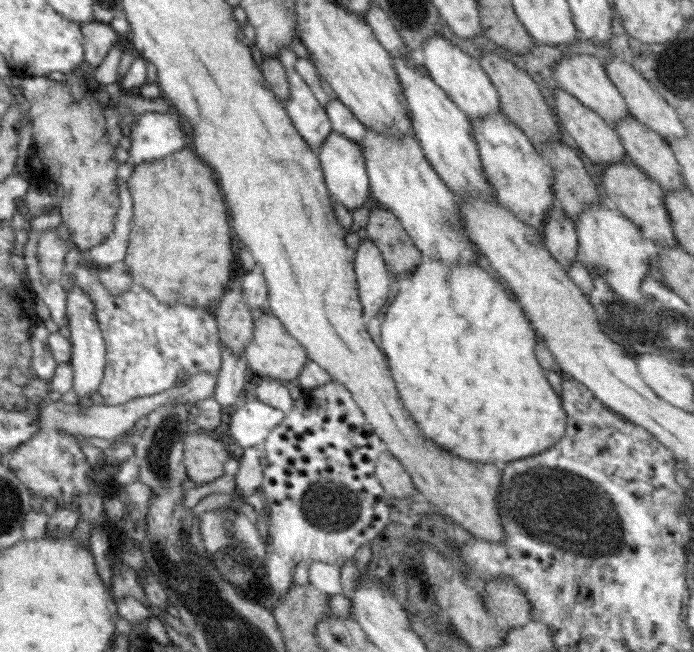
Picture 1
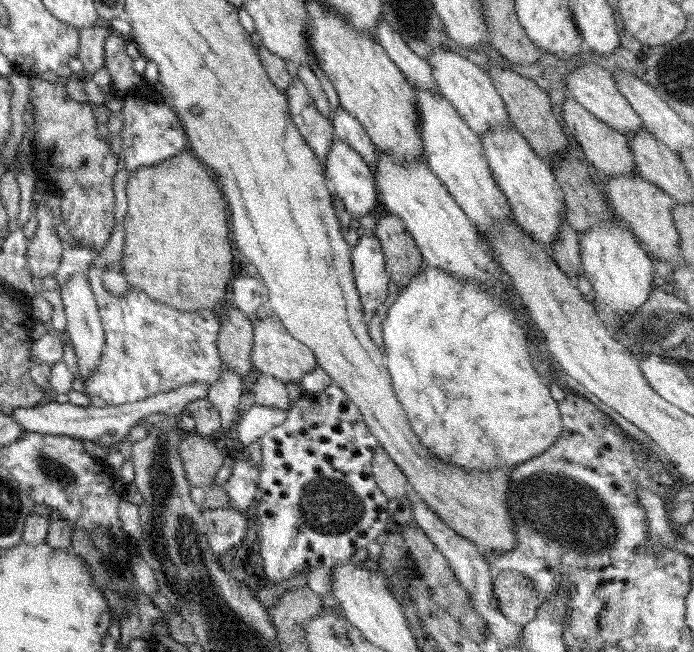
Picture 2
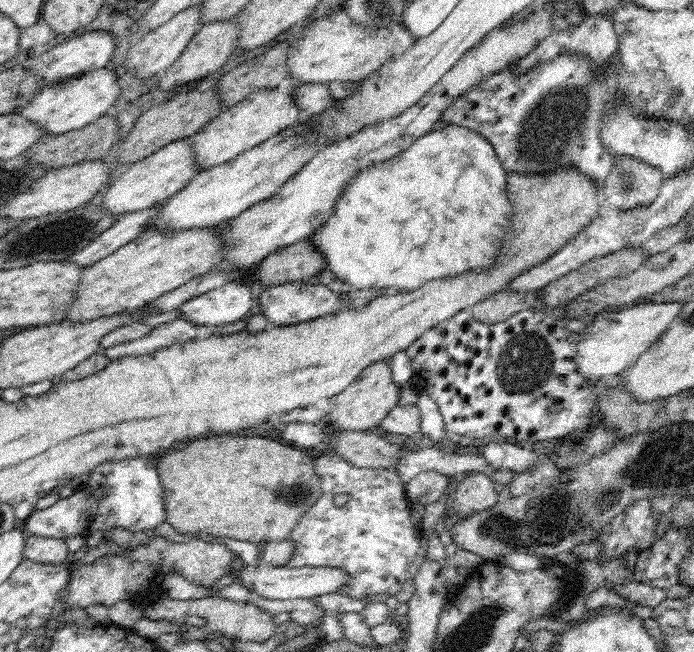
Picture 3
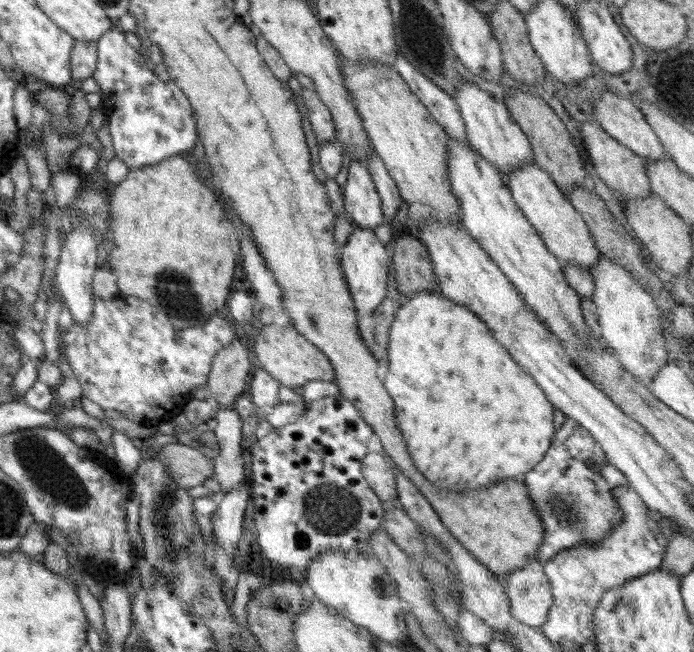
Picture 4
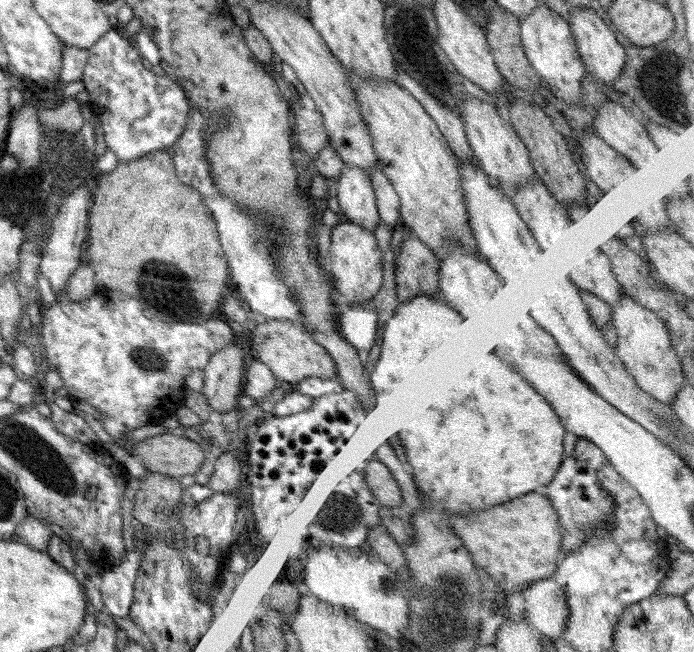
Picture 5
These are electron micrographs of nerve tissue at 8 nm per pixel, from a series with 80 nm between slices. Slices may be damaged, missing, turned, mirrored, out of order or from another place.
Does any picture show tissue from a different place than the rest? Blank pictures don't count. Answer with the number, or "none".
none

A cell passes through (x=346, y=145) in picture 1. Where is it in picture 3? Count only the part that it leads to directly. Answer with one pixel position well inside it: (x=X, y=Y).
(x=226, y=304)

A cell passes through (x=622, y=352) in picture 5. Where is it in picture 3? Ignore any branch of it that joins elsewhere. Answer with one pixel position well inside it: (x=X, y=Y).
(x=334, y=48)

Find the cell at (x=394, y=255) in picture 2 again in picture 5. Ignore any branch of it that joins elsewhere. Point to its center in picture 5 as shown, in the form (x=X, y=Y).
(x=418, y=272)

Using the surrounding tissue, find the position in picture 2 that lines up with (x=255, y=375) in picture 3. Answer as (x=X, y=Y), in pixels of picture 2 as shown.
(x=295, y=242)

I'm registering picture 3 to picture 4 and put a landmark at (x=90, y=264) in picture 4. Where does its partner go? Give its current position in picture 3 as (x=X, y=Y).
(x=256, y=567)

